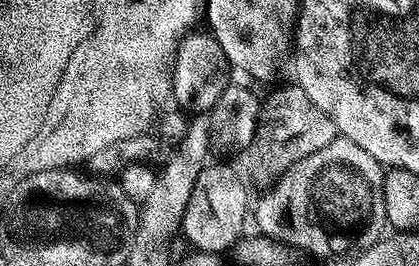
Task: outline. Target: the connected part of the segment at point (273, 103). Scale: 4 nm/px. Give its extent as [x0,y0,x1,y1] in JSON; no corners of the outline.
[252,85,339,177]

